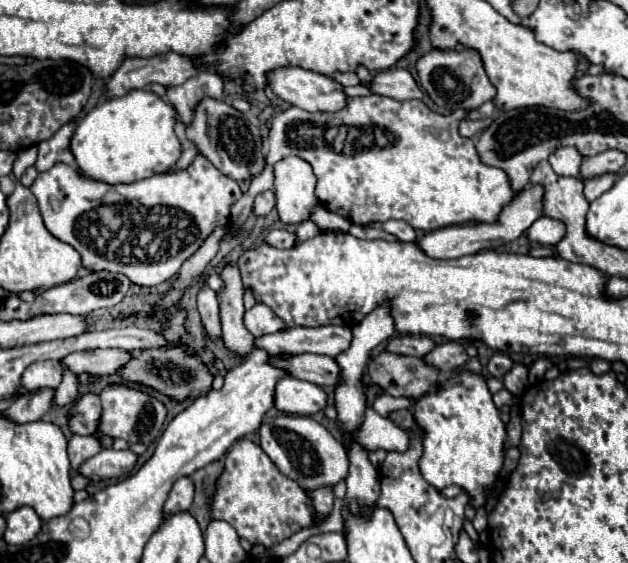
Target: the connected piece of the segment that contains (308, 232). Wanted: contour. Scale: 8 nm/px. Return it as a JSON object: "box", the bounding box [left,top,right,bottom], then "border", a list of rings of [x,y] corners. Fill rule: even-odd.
{"box":[295,221,321,246],"border":[[[305,221],[299,224],[295,231],[297,238],[295,245],[297,246],[297,244],[300,244],[304,240],[315,237],[320,232],[321,231],[319,230],[318,226],[312,221]]]}

